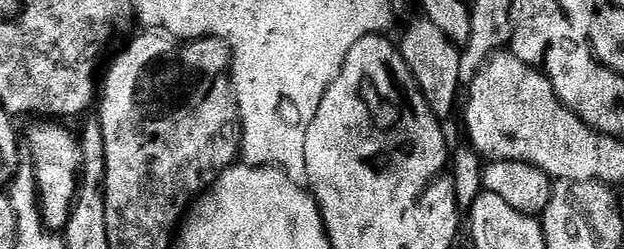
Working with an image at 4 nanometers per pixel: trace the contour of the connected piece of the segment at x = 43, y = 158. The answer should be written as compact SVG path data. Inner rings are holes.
M46 125L50 126L34 126L30 130L30 160L38 181L42 224L51 232L62 232L74 208L80 185L80 142L62 127L65 125Z

